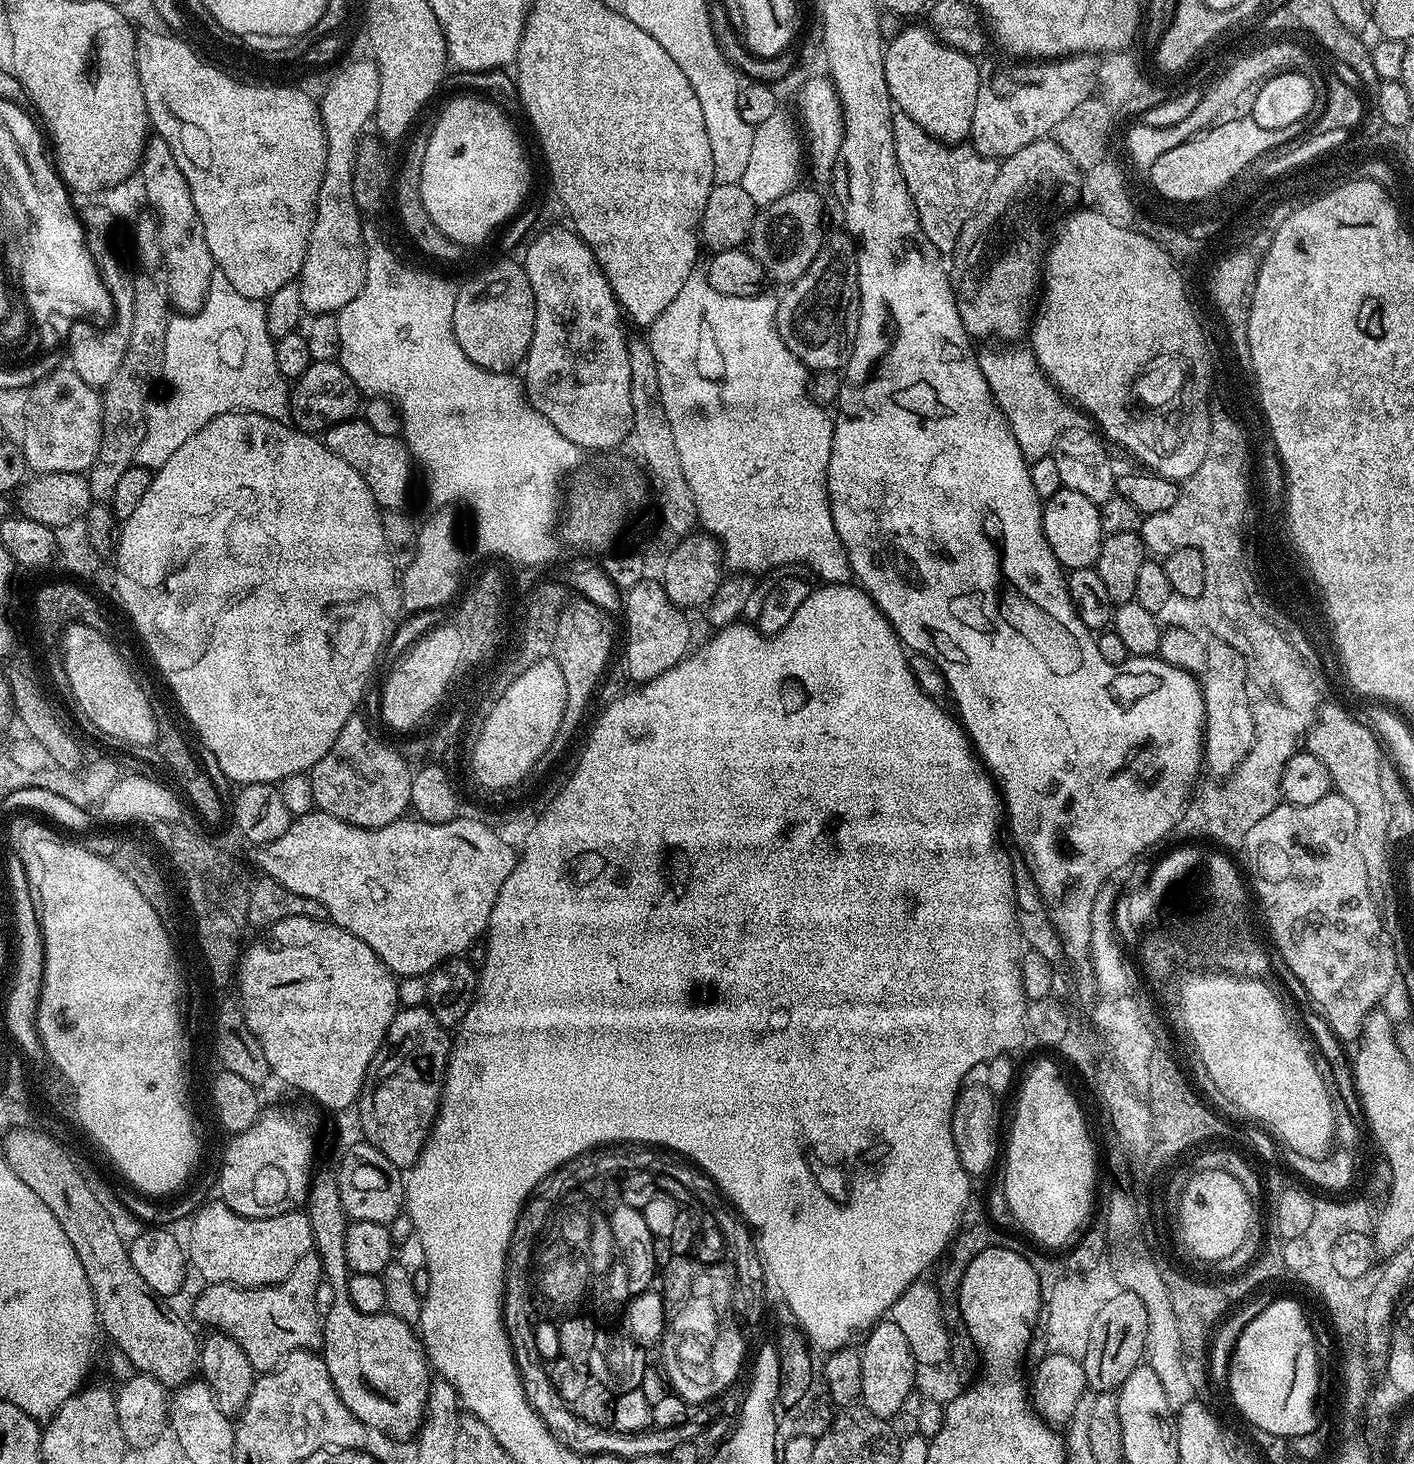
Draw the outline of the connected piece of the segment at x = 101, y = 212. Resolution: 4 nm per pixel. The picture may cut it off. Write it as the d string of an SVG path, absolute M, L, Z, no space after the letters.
M102 202L88 204L79 209L80 223L84 225L84 238L88 249L96 263L96 269L100 272L100 280L106 286L106 290L112 299L114 315L107 326L89 324L87 322L76 322L71 325L68 332L68 360L72 371L82 378L91 388L100 390L105 384L114 378L114 370L122 362L122 354L126 352L130 326L134 314L134 290L132 289L133 277L128 276L116 248L112 245L112 231L115 230L117 221L113 214Z

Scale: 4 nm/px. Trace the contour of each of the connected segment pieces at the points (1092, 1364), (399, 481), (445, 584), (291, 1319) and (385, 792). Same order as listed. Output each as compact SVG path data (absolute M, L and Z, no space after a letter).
M1122 1291L1116 1298L1111 1298L1105 1305L1096 1309L1094 1326L1090 1326L1090 1342L1086 1342L1086 1354L1082 1357L1084 1373L1088 1388L1097 1392L1116 1392L1130 1378L1136 1368L1141 1367L1145 1359L1144 1343L1147 1334L1147 1312L1142 1304L1142 1299L1134 1293Z
M353 418L327 429L322 439L330 454L338 454L342 462L350 462L354 470L362 473L366 486L370 486L370 494L374 494L381 509L400 508L403 505L403 500L408 496L408 487L412 484L414 461L407 444L399 435L378 434L371 429L365 419Z
M436 510L425 524L419 525L416 533L416 553L410 566L402 569L400 577L403 611L428 612L440 608L452 600L460 588L464 576L464 548L456 537L456 516L452 510Z
M315 1251L307 1252L296 1263L292 1273L281 1284L267 1284L261 1288L236 1288L232 1284L209 1283L196 1300L194 1312L204 1324L210 1324L235 1342L246 1356L252 1369L263 1374L276 1367L291 1352L312 1350L321 1343L321 1321L318 1306L314 1306L314 1293L324 1280L323 1266Z
M353 714L346 726L342 726L338 738L334 738L334 746L322 754L310 775L316 808L359 828L381 828L392 824L409 811L412 803L413 769L395 747L391 748L368 729L360 714Z

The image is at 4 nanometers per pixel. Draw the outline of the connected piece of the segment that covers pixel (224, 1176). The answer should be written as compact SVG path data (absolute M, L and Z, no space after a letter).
M265 1111L263 1114L256 1117L256 1121L248 1127L244 1132L237 1132L237 1134L233 1135L228 1145L224 1148L224 1165L220 1168L220 1192L218 1192L219 1199L224 1201L226 1206L230 1206L230 1210L234 1210L240 1216L249 1216L250 1219L256 1220L259 1216L267 1216L269 1215L270 1208L268 1208L268 1204L272 1204L276 1200L276 1176L275 1172L280 1175L280 1188L284 1191L284 1200L285 1205L288 1206L300 1206L305 1203L308 1199L308 1191L309 1185L312 1184L314 1180L314 1173L312 1174L312 1136L307 1132L306 1129L303 1128L302 1125L299 1124L298 1121L295 1120L292 1116L283 1116L280 1112L268 1112Z

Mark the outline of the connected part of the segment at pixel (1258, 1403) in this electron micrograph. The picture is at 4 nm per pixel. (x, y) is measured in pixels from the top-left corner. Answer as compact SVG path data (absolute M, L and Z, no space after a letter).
M1280 1298L1273 1299L1272 1303L1250 1321L1237 1340L1228 1370L1229 1388L1235 1400L1240 1400L1242 1414L1247 1414L1255 1426L1268 1430L1272 1438L1310 1434L1318 1427L1316 1391L1320 1388L1320 1368L1316 1365L1315 1344L1312 1328L1308 1325L1299 1302Z

